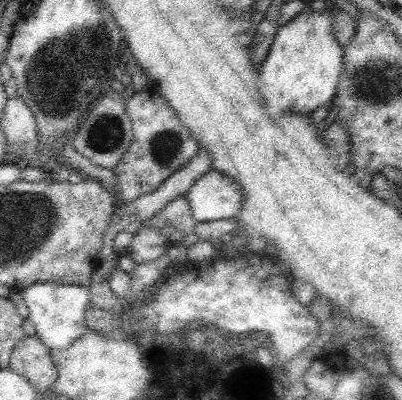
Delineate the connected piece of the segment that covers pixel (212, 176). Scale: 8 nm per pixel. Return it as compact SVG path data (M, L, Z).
M215 169L200 174L185 197L196 222L235 218L243 202L239 184Z

